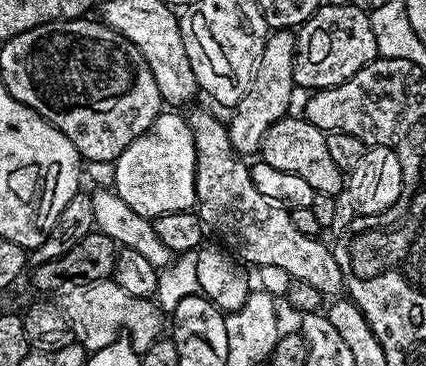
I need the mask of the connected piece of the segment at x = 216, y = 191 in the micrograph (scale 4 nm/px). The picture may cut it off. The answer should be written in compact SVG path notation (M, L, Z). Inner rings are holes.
M211 112L190 114L189 123L197 150L195 202L197 215L204 225L210 231L212 228L244 265L281 267L291 280L309 282L324 298L338 297L344 291L343 275L334 251L328 245L326 248L322 239L301 234L290 221L290 211L265 198L265 194L253 186L250 167L229 142L226 123Z

